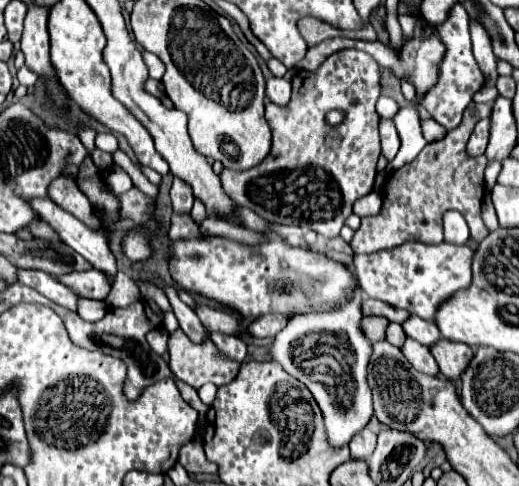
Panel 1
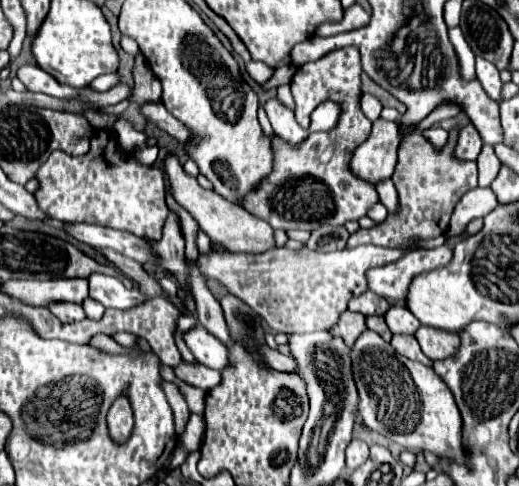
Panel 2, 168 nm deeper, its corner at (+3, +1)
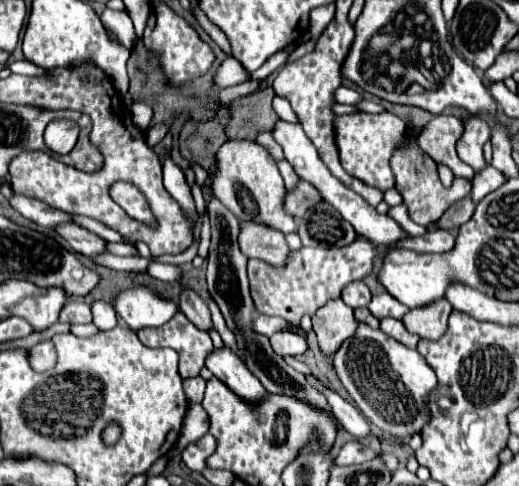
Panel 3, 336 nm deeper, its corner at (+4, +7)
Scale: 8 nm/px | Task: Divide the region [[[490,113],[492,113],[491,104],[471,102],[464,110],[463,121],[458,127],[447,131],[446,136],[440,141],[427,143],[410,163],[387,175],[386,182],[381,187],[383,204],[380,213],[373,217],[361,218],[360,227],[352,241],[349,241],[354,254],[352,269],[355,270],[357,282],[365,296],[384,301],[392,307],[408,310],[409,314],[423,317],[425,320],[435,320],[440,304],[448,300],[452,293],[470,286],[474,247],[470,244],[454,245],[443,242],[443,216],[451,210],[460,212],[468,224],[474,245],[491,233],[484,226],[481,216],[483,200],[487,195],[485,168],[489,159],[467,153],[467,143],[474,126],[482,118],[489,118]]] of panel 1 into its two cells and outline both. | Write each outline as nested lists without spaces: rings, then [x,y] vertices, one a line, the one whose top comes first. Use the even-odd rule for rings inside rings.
[[[471,102],[464,110],[463,121],[458,127],[447,131],[440,141],[427,143],[410,163],[387,175],[381,187],[383,204],[380,213],[361,218],[360,227],[349,241],[354,255],[377,253],[413,241],[439,245],[443,243],[443,216],[451,210],[464,216],[474,245],[491,233],[484,226],[481,216],[483,200],[487,195],[485,168],[489,159],[467,153],[467,143],[474,126],[482,118],[489,118],[490,113],[491,104]]]
[[[413,241],[377,253],[354,255],[352,269],[365,296],[408,310],[409,314],[425,320],[435,320],[440,304],[452,293],[470,286],[473,253],[474,247],[470,244],[432,245]]]

